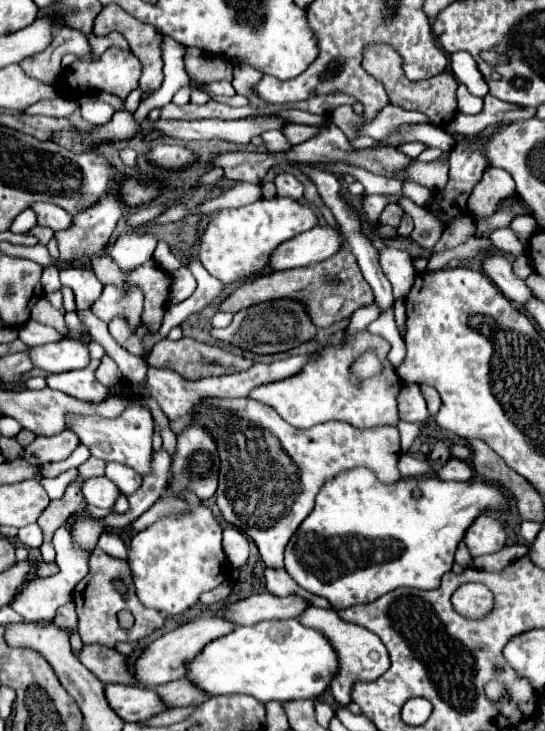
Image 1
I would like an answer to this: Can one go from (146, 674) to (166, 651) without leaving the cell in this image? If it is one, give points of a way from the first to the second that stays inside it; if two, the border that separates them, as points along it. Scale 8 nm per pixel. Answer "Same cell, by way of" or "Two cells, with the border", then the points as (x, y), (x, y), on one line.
Same cell, by way of (151, 659)

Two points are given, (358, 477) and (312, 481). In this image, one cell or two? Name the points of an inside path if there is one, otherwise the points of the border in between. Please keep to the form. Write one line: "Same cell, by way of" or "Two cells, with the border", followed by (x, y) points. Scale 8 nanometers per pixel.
Two cells, with the border (315, 501), (321, 486), (326, 484), (329, 478), (336, 476), (339, 472), (343, 472), (343, 470), (367, 467), (376, 474), (378, 479)

